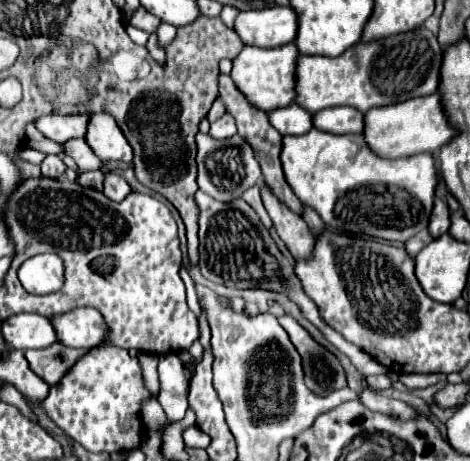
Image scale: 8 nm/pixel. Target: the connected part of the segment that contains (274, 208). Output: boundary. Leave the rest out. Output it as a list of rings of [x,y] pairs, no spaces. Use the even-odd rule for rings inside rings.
[[[262,186],[262,192],[264,192],[264,206],[274,222],[274,228],[282,238],[282,242],[286,244],[286,248],[290,250],[290,254],[294,256],[294,260],[300,262],[310,260],[316,238],[312,236],[308,224],[292,210],[288,210],[286,204],[280,204],[280,200],[276,200],[276,196],[272,196],[272,192],[268,192],[266,186]]]

